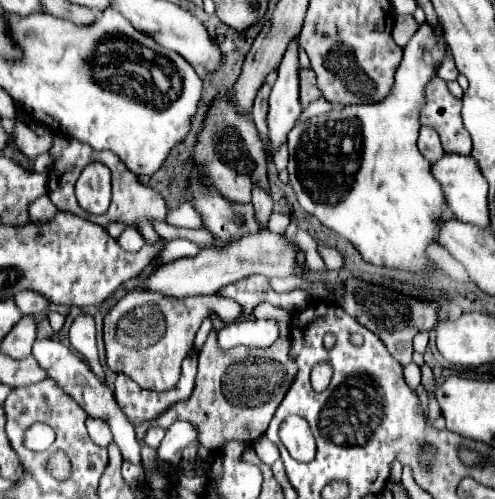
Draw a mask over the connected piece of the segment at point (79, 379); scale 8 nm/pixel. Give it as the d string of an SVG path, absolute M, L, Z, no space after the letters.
M36 340L34 348L32 348L32 356L38 360L40 368L44 368L48 372L48 378L52 378L60 388L64 388L64 394L72 396L72 400L76 400L78 404L82 404L82 408L88 408L88 416L92 418L102 418L110 427L113 434L113 441L118 445L122 458L130 464L142 466L142 458L138 454L140 444L136 440L136 434L133 426L128 421L126 415L120 412L114 394L108 390L106 384L100 384L100 380L94 376L94 372L90 370L90 366L78 358L74 352L70 352L62 342L58 340Z

